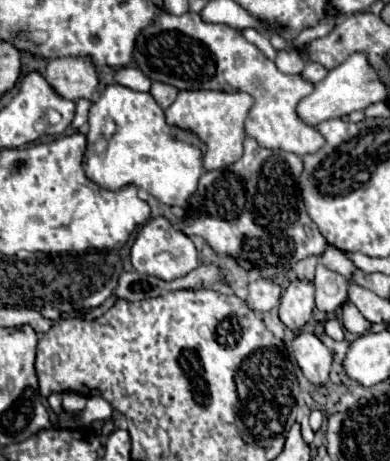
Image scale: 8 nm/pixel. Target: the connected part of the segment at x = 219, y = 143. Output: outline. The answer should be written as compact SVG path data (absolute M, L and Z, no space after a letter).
M181 90L175 102L165 110L167 122L195 132L205 144L205 170L217 170L233 164L243 154L245 118L253 106L253 96L245 92L219 92L219 90Z

